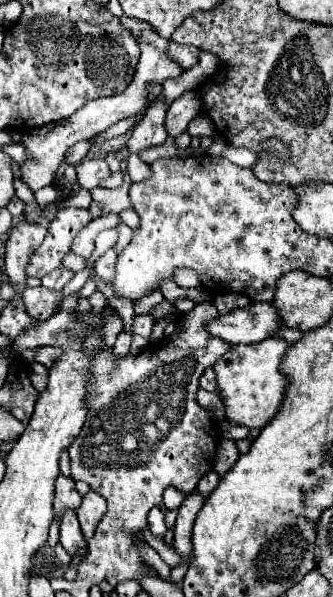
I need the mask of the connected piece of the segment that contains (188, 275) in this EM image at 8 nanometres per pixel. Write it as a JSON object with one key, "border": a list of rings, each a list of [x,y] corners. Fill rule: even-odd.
{"border":[[[176,269],[174,273],[176,273],[176,275],[174,275],[176,285],[180,285],[180,287],[184,287],[184,289],[200,287],[200,279],[198,279],[196,271],[192,271],[192,269]]]}

